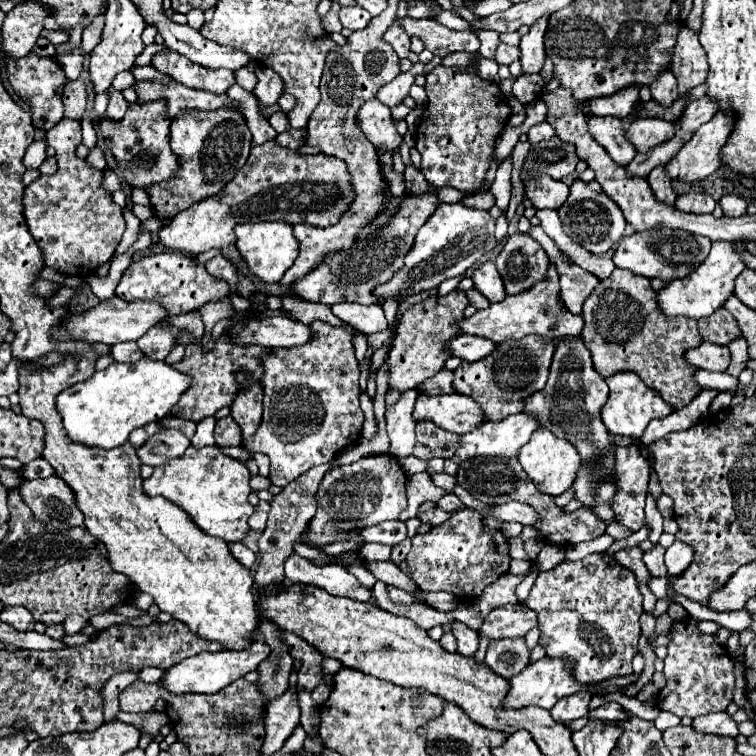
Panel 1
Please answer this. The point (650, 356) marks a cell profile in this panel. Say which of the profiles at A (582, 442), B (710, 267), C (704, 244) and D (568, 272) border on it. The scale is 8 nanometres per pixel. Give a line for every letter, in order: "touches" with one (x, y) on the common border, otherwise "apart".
A: touches (591, 357)
B: touches (673, 315)
C: touches (632, 271)
D: touches (587, 297)

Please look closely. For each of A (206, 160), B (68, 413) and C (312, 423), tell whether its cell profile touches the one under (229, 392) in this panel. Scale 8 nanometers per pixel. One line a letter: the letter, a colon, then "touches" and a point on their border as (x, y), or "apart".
A: apart
B: touches (186, 390)
C: touches (262, 364)

